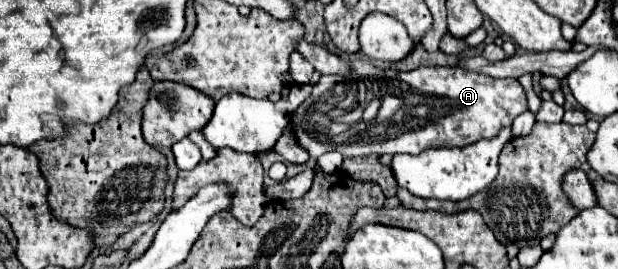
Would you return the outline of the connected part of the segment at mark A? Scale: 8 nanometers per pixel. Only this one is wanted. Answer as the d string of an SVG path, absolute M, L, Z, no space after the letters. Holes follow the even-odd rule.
M419 67L409 73L391 73L397 79L397 87L401 97L409 97L415 93L419 101L415 101L419 111L397 111L389 123L369 123L367 131L357 135L349 135L349 125L335 123L329 119L329 111L337 109L337 105L345 105L345 101L355 101L351 89L347 89L347 79L339 75L321 75L319 83L313 85L313 93L305 99L295 115L295 135L299 143L311 153L311 157L319 157L327 151L339 151L343 157L359 157L369 153L379 155L395 155L395 153L411 153L417 155L429 147L463 147L475 143L479 139L493 139L503 127L511 127L513 119L527 111L527 93L517 79L493 79L487 75L471 75L467 71L459 71L457 67ZM343 81L343 89L337 91L337 83Z

